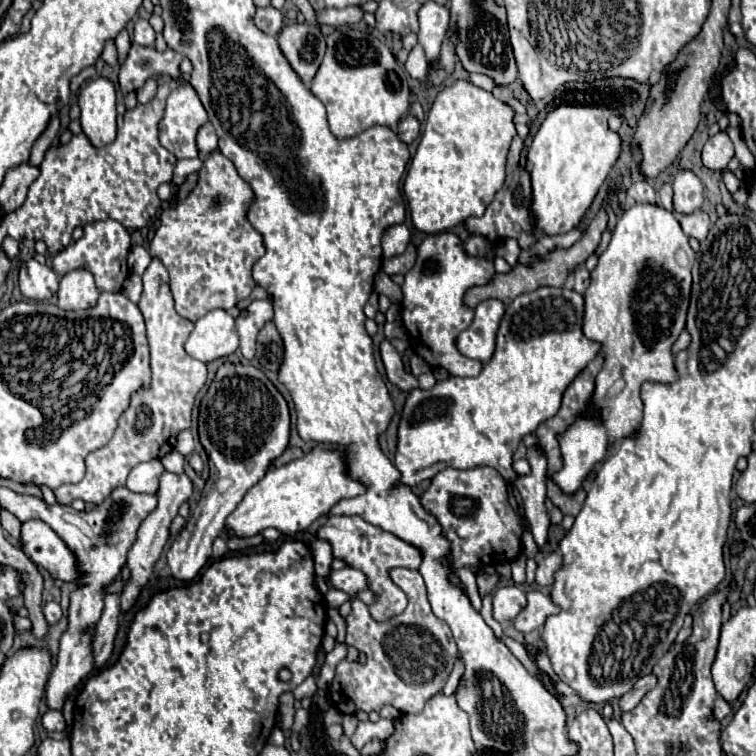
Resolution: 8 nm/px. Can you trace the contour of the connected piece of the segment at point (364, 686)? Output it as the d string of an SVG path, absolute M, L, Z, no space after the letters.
M395 568L391 570L391 578L409 598L409 606L403 614L393 616L387 622L375 622L359 598L351 600L351 614L345 618L347 622L347 644L367 654L367 664L357 662L339 662L335 684L339 684L341 694L347 706L337 706L341 712L379 712L381 706L391 704L401 712L421 712L425 702L439 694L453 670L457 658L457 646L453 634L445 622L441 622L429 606L427 590L421 574L417 570Z

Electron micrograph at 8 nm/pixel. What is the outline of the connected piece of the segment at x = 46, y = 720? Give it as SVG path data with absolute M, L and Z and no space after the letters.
M49 710L43 716L43 726L47 732L63 732L66 724L61 711Z

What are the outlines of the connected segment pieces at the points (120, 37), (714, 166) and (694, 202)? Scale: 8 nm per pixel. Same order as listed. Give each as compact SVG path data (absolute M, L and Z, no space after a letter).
M121 30L121 32L117 34L115 44L117 44L117 52L119 52L119 62L123 62L125 56L127 56L127 52L129 52L129 48L131 48L131 40L129 40L127 30Z
M725 132L715 134L703 148L703 164L711 170L725 170L733 158L733 142Z
M679 170L673 180L673 210L693 214L703 204L703 184L691 170Z

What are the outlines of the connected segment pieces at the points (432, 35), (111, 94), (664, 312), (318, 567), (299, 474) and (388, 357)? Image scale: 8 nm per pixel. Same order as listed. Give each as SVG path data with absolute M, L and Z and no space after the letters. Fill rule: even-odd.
M435 2L423 4L423 8L419 10L419 24L419 44L427 54L427 62L433 64L439 60L441 44L449 30L449 8Z
M99 76L85 84L79 94L81 108L81 126L89 136L91 144L97 148L111 144L117 134L117 110L115 110L117 94L111 80Z
M635 204L617 220L613 238L591 270L591 284L583 294L583 334L601 346L605 362L595 378L587 414L577 416L567 432L557 436L563 466L551 474L551 480L561 492L575 494L619 440L637 436L643 414L639 398L643 382L675 380L671 348L685 330L693 260L695 252L673 212L653 204ZM651 268L663 270L667 276L643 276Z
M315 540L313 546L311 546L311 554L313 554L313 564L315 564L315 574L327 578L329 576L329 566L333 562L331 546L323 540Z
M313 448L299 460L285 466L271 468L259 484L255 484L239 506L227 516L223 538L249 538L265 528L275 528L283 534L305 532L317 518L327 516L327 512L343 498L353 498L365 492L365 486L351 480L345 472L345 456L339 450Z
M383 340L381 346L379 346L379 352L381 352L381 360L385 364L385 372L387 372L387 378L389 382L397 384L401 390L411 390L411 388L417 388L417 378L407 374L405 368L403 368L403 362L401 362L401 356L397 354L397 350L393 348L393 344L389 340Z

